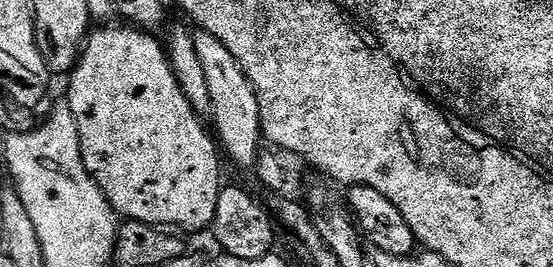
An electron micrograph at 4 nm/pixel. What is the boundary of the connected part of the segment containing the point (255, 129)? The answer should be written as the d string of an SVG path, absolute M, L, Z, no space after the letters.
M196 29L194 35L197 57L201 59L209 83L209 97L213 100L210 121L215 122L213 130L217 135L218 145L226 157L227 154L231 157L233 165L250 171L256 165L261 149L263 138L261 112L264 107L257 100L253 84L245 76L241 64L237 64L233 52L229 52L229 48L225 48L225 44L221 44L221 40L217 40L217 36L209 32Z

